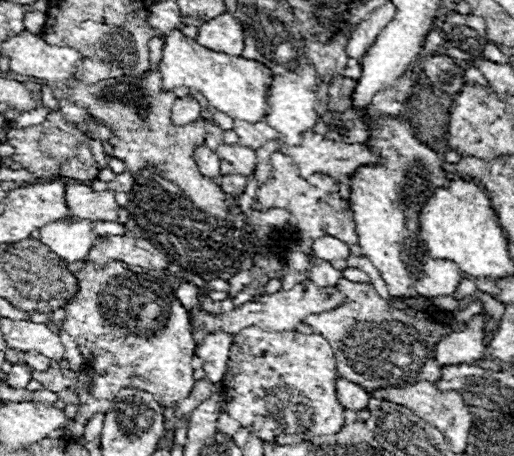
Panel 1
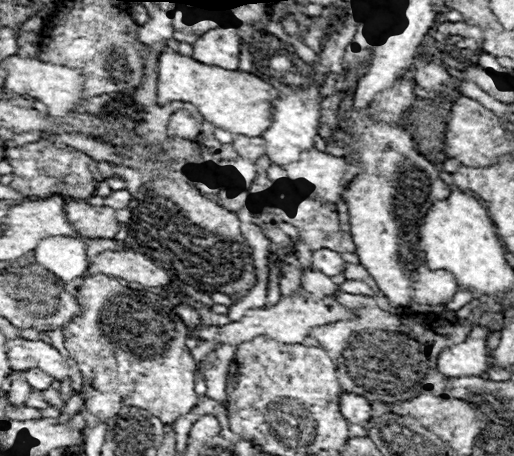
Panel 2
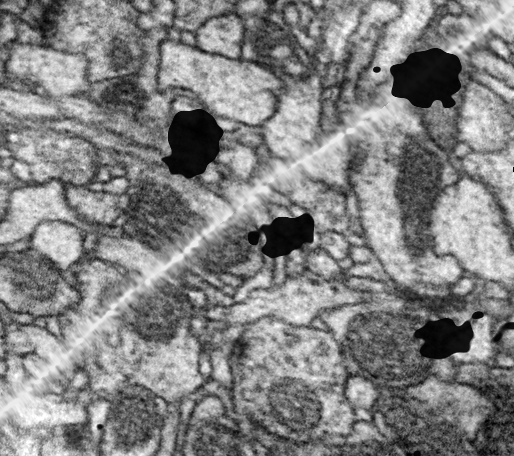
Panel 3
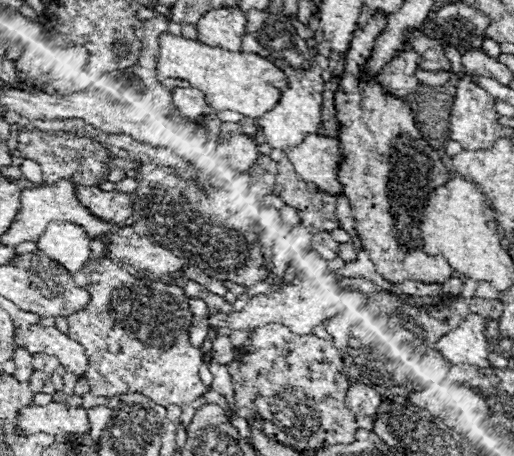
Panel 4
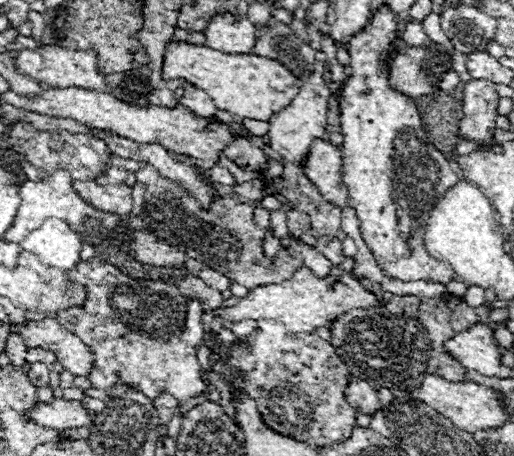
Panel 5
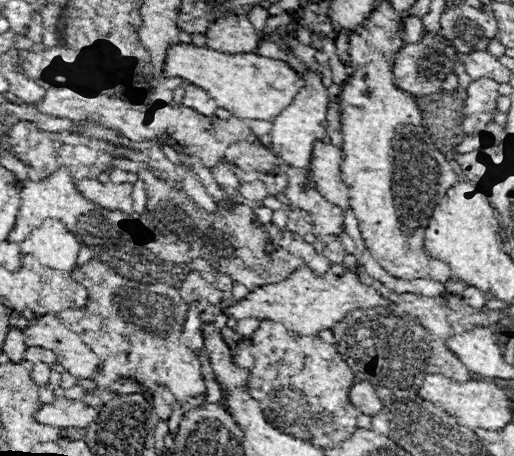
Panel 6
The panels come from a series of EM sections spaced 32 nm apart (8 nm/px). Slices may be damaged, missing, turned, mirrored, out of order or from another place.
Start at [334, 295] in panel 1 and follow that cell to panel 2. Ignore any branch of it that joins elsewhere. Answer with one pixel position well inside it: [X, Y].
[288, 322]

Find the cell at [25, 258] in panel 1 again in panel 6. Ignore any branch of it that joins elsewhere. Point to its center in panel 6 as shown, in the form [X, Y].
[36, 289]

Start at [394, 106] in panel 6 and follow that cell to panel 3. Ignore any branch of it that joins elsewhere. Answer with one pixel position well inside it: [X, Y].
[404, 170]

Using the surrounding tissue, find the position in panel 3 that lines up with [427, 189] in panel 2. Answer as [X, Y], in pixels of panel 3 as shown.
[436, 174]

